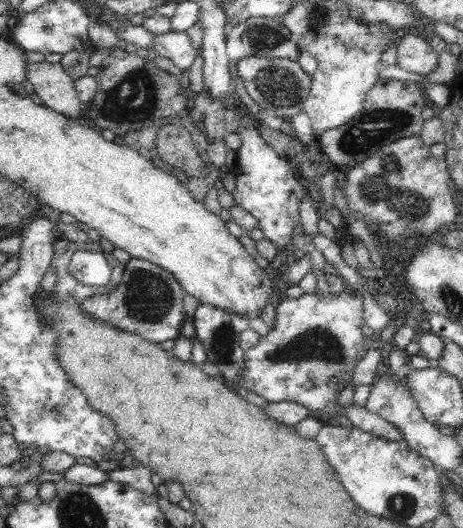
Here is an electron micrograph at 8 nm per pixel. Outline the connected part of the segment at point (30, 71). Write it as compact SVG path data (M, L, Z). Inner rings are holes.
M27 61L26 80L33 84L34 93L41 97L45 107L66 117L79 117L83 103L78 98L74 79L59 62Z

